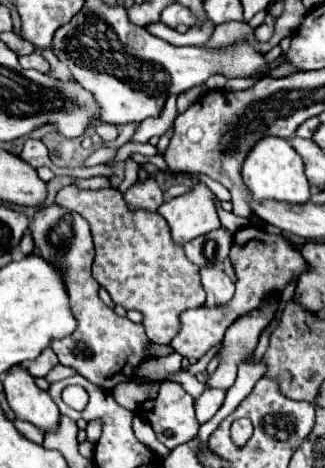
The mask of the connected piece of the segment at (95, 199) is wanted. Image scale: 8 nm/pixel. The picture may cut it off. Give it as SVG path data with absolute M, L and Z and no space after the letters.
M75 183L63 187L57 193L57 203L65 209L79 213L91 225L93 241L95 241L95 263L93 263L93 279L101 287L107 289L115 305L135 309L143 315L143 327L151 343L171 343L179 333L179 315L187 309L197 309L205 303L205 291L199 281L199 267L189 263L181 245L173 243L169 225L163 217L149 211L129 211L123 195L117 189L79 189Z

